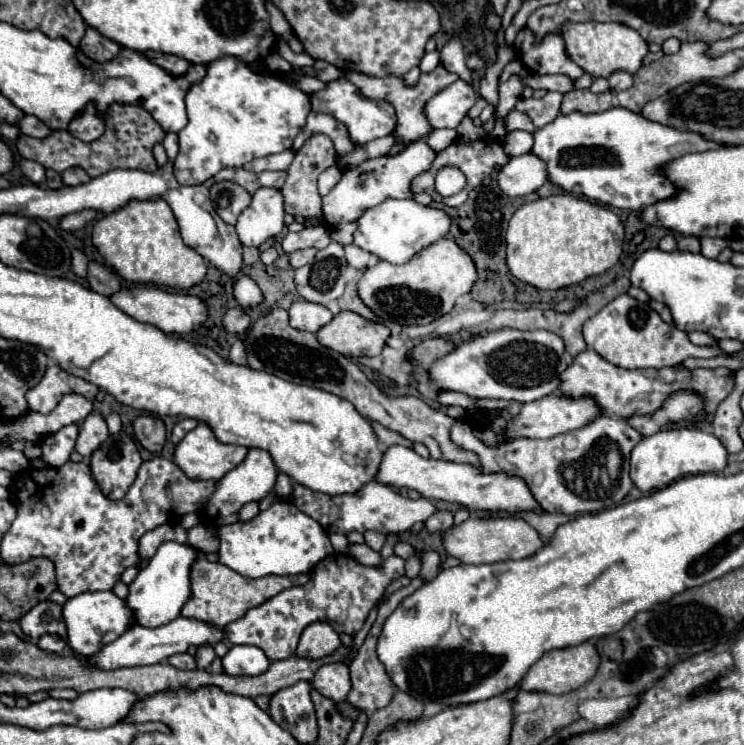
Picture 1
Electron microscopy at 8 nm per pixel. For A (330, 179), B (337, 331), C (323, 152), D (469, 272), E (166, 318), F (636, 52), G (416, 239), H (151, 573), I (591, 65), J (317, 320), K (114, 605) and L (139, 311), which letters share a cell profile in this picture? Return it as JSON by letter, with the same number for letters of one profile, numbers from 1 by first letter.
{"A":1,"B":2,"C":3,"D":4,"E":5,"F":6,"G":7,"H":8,"I":6,"J":9,"K":10,"L":5}

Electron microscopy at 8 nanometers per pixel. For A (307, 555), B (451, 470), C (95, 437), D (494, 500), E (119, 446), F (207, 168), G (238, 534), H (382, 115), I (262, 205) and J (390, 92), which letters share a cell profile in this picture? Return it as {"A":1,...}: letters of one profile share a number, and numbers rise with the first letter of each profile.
{"A":1,"B":2,"C":3,"D":2,"E":4,"F":5,"G":1,"H":6,"I":7,"J":8}

